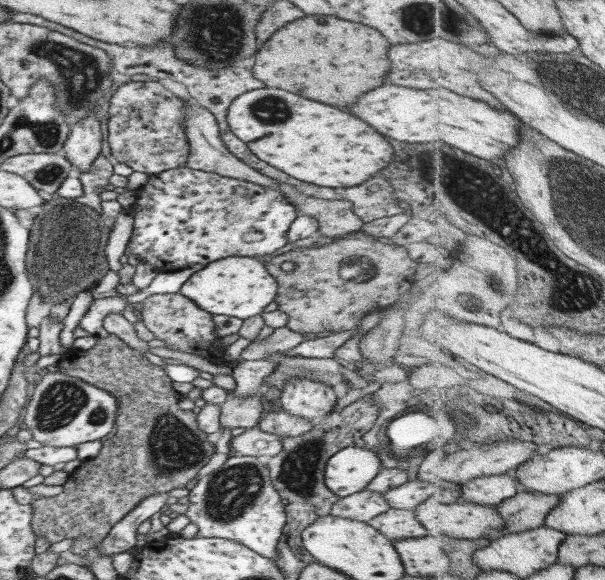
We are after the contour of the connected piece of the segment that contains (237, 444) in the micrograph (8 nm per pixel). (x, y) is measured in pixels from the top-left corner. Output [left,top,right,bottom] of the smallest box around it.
[229,426,282,460]

